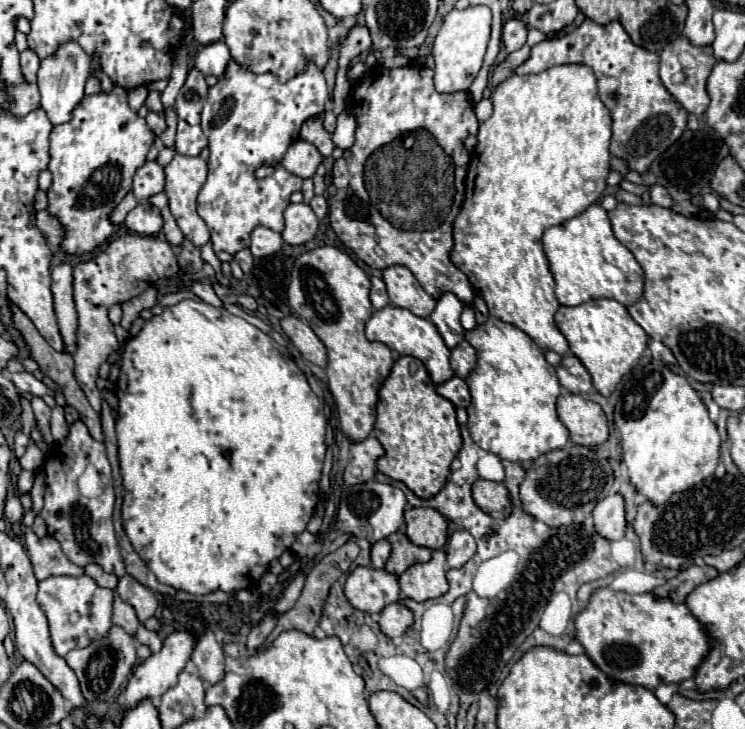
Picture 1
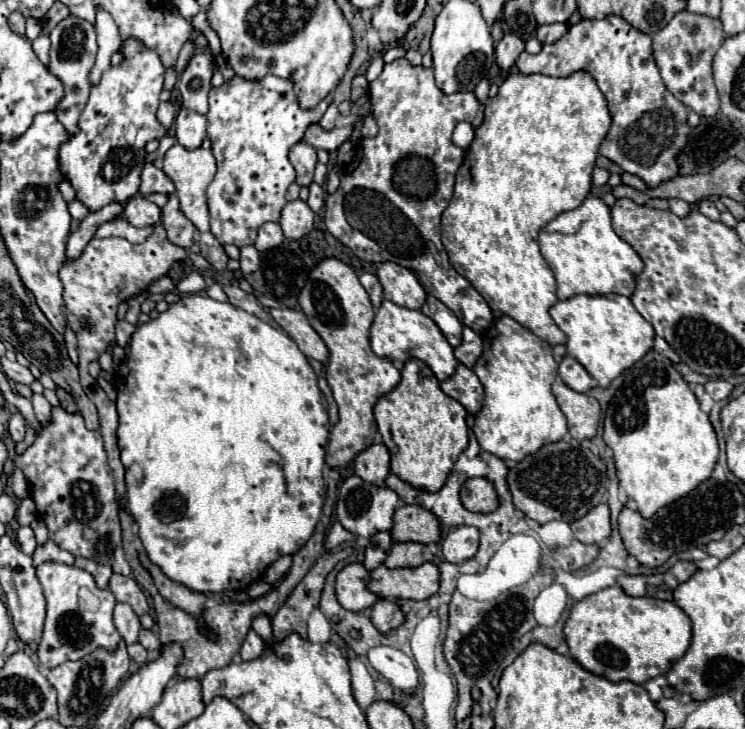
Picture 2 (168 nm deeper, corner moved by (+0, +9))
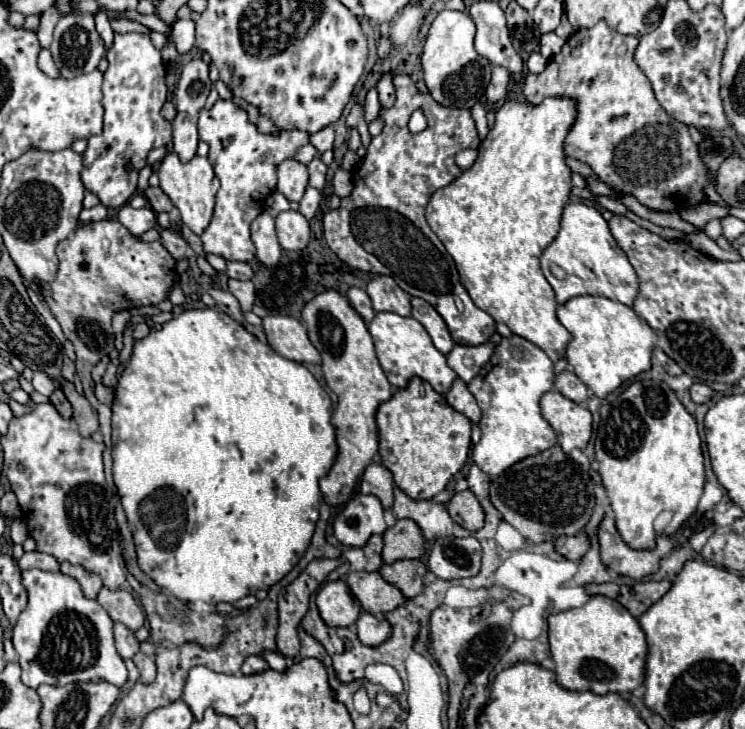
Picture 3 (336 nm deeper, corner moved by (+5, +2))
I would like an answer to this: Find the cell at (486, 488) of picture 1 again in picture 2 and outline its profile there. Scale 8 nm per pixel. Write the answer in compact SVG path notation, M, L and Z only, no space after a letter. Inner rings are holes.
M468 479L462 485L460 501L474 513L492 513L498 507L498 495L488 479Z

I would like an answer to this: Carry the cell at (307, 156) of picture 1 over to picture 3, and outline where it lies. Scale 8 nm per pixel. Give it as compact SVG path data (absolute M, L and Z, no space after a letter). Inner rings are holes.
M285 160L279 164L277 168L277 190L287 196L289 200L299 202L301 196L305 194L305 188L309 184L309 174L307 174L307 166L297 162L297 160Z

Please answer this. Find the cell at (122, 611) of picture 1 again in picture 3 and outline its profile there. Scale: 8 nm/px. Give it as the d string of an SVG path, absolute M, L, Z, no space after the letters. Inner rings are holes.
M115 624L115 646L121 658L133 658L133 654L139 650L139 640L135 638L133 630L129 630L125 624Z

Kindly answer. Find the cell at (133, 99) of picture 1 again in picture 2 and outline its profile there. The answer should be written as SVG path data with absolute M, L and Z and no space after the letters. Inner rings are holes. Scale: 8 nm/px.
M170 101L160 103L160 107L158 107L158 119L160 119L160 123L162 123L166 129L170 129L170 125L174 123L174 117L176 117L174 105L172 105Z

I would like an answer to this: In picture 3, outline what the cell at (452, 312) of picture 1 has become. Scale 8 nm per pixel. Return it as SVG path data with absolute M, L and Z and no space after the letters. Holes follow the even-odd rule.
M413 298L411 304L413 304L413 318L425 326L435 348L443 354L449 354L451 348L455 346L455 340L451 338L451 332L449 332L445 320L441 318L441 314L429 302L425 302L421 298Z

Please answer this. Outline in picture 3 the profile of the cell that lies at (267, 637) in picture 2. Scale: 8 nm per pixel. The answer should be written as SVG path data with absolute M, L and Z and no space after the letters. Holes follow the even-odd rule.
M263 652L261 654L263 656L263 660L273 668L273 670L277 670L277 672L285 672L285 668L287 668L287 660L281 656L281 654L277 654L277 652Z

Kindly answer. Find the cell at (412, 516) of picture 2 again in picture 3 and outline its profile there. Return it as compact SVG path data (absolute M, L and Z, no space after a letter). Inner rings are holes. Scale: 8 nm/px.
M405 518L397 520L383 534L383 562L391 564L403 558L421 558L425 552L425 538L417 522Z

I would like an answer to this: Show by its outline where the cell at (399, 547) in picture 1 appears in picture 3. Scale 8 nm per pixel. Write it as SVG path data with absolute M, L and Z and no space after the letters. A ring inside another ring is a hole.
M397 560L393 564L383 564L379 572L389 584L397 586L407 598L413 598L423 590L427 568L421 560Z

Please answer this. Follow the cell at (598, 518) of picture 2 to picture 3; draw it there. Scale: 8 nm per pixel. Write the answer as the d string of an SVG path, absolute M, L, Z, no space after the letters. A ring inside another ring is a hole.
M585 532L577 534L577 536L559 536L555 540L555 548L559 554L563 554L565 558L569 560L579 560L589 548L591 548L591 542L589 542L589 536Z

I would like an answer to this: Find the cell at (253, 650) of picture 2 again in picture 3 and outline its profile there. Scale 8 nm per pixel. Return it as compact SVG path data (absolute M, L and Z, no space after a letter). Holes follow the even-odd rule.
M247 656L245 658L245 662L243 662L243 666L241 666L241 672L243 674L249 674L249 672L261 672L261 668L269 668L267 666L267 662L261 658L261 656Z

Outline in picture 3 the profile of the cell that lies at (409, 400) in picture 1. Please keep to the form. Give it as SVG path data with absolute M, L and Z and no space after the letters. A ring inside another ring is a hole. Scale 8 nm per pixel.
M417 376L379 406L377 432L381 463L385 468L389 466L395 484L415 500L431 500L439 494L451 476L463 468L471 446L469 418L453 410L441 394Z

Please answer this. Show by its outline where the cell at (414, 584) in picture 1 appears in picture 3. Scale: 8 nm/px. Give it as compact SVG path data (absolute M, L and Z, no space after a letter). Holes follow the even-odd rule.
M349 572L347 584L361 602L361 608L369 614L391 612L407 600L403 592L397 586L385 582L379 572Z

